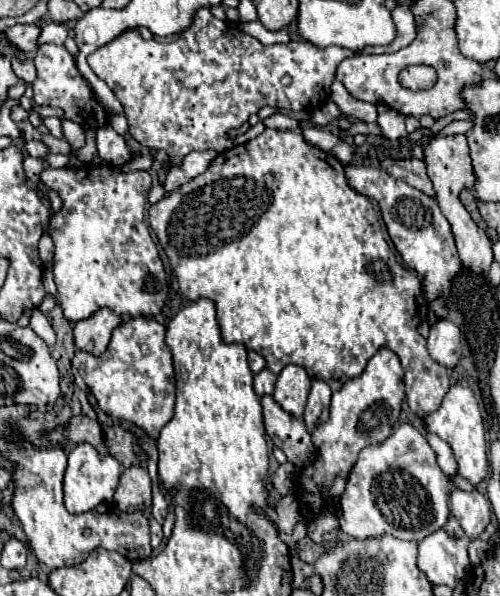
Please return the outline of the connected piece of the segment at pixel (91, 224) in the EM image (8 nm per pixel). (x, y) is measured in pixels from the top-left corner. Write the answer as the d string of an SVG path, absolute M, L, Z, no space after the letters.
M86 164L78 170L46 168L40 178L64 200L62 210L50 220L50 236L56 244L52 272L64 318L80 322L104 306L122 320L162 314L168 300L168 278L144 220L150 174L120 174L112 164Z

